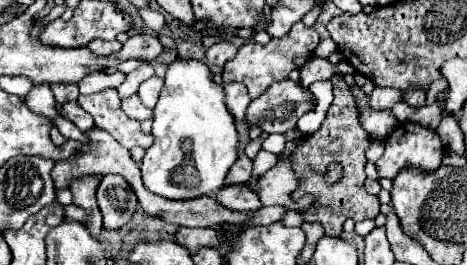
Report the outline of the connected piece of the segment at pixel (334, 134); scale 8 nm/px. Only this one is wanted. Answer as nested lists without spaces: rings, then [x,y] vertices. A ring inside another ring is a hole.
[[[334,75],[334,101],[326,113],[324,123],[312,135],[302,137],[292,153],[292,167],[294,167],[296,175],[302,177],[302,185],[298,191],[292,193],[292,199],[300,199],[302,195],[312,193],[316,197],[316,203],[312,209],[304,211],[302,215],[304,217],[314,215],[314,221],[322,223],[322,227],[326,229],[326,235],[330,235],[330,237],[340,237],[342,223],[348,217],[354,221],[364,221],[364,219],[376,219],[376,215],[380,213],[378,197],[366,193],[366,189],[364,189],[364,179],[366,179],[364,153],[366,153],[368,145],[370,145],[370,137],[358,121],[358,109],[356,109],[354,95],[350,91],[350,87],[346,85],[344,77]],[[330,161],[344,165],[344,179],[336,185],[328,185],[324,179],[324,173],[326,173]]]

